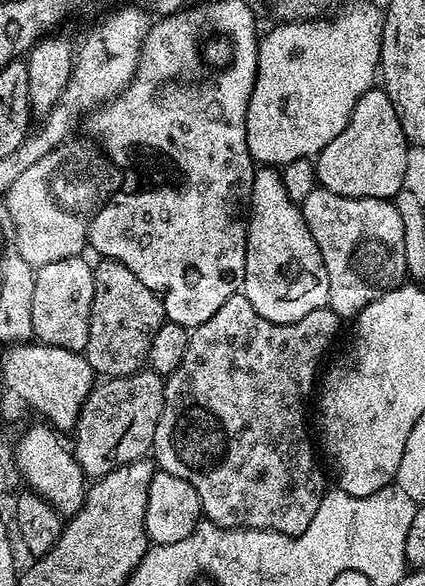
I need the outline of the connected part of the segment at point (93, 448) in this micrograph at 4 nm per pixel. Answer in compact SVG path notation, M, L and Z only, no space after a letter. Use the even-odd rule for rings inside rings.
M140 370L132 376L112 376L96 383L74 421L73 455L83 468L84 477L104 476L117 466L142 459L152 451L163 409L164 387L164 377L150 370Z

